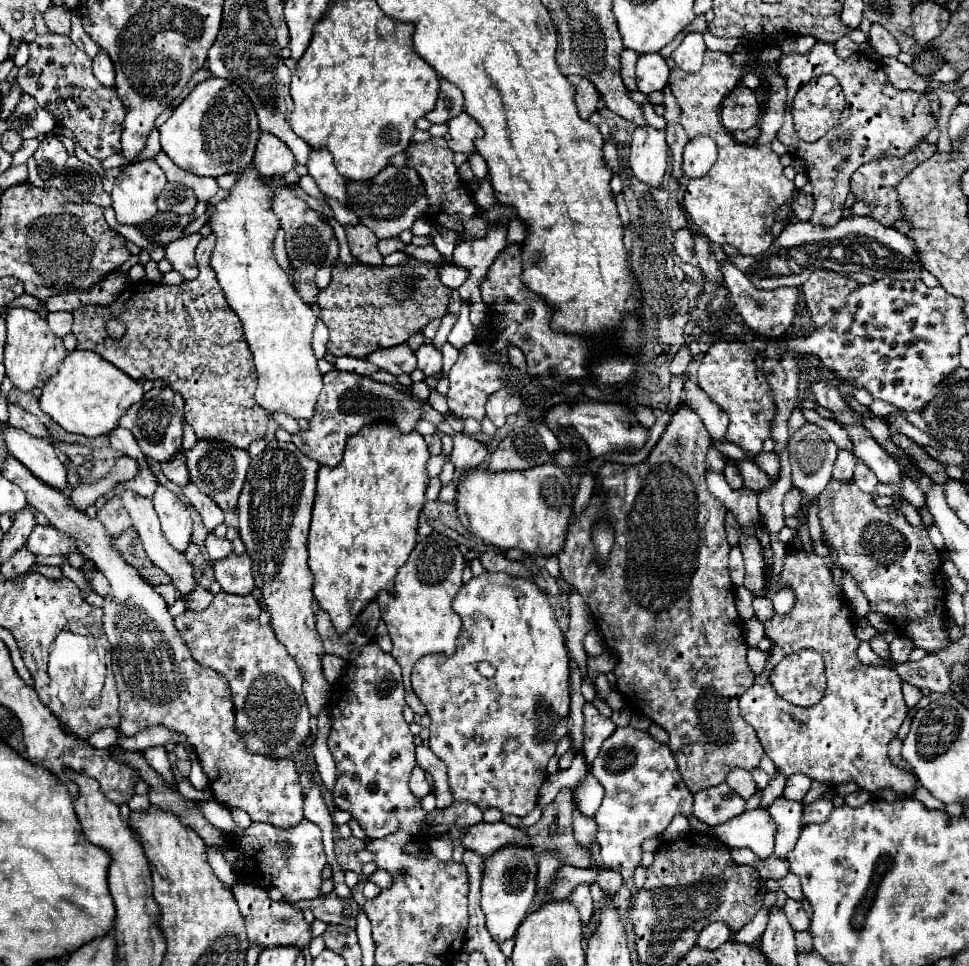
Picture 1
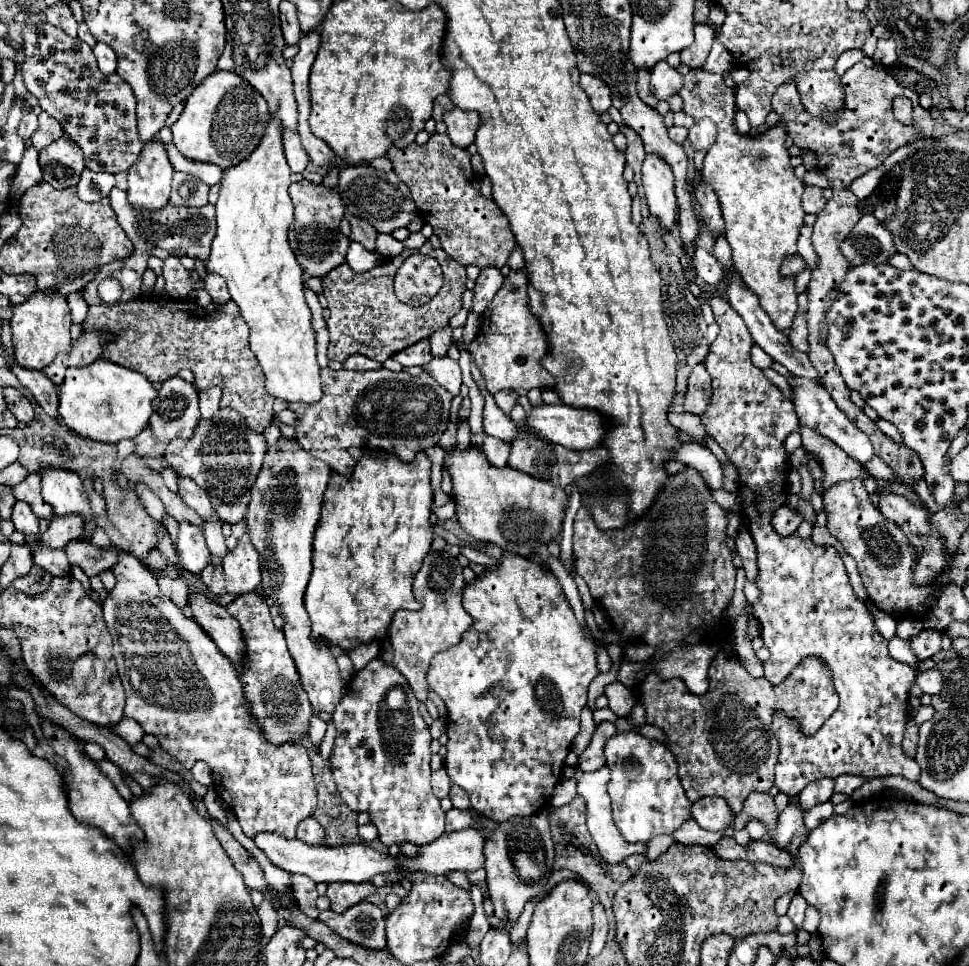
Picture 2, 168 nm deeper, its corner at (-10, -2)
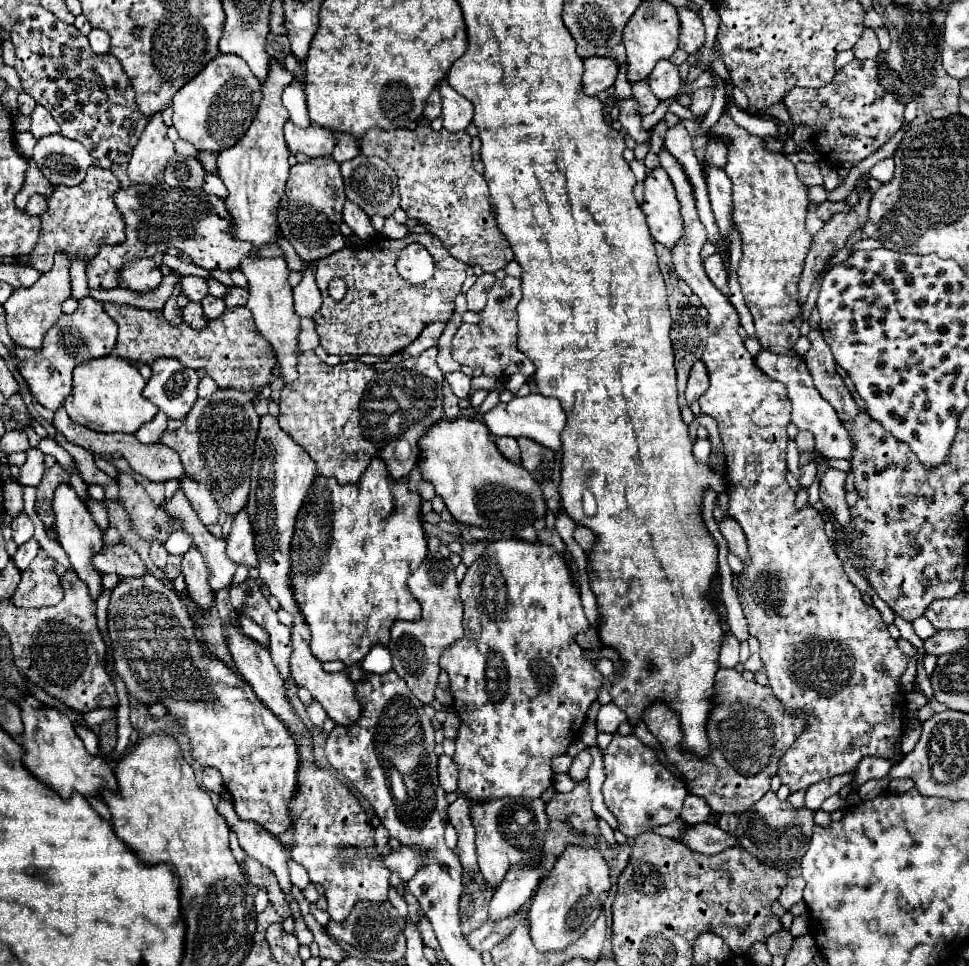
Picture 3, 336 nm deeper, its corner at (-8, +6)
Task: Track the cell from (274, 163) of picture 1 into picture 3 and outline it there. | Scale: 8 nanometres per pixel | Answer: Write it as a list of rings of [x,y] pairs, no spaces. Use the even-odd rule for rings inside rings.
[[[287,121],[285,139],[293,155],[301,151],[309,157],[323,157],[323,155],[331,155],[335,147],[335,133],[331,129],[321,129],[313,123],[307,129],[301,129],[293,121]]]

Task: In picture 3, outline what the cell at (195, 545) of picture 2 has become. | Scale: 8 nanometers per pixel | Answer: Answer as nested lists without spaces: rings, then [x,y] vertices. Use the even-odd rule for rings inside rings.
[[[191,547],[185,555],[183,555],[183,569],[181,569],[183,577],[185,577],[185,585],[187,585],[187,593],[189,597],[197,603],[199,611],[207,613],[215,601],[215,591],[209,587],[209,579],[207,579],[207,565],[203,555]]]

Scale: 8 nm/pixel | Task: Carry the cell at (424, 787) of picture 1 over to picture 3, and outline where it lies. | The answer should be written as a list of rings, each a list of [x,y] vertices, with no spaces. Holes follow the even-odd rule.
[[[447,755],[439,757],[439,783],[447,793],[457,791],[457,765]]]

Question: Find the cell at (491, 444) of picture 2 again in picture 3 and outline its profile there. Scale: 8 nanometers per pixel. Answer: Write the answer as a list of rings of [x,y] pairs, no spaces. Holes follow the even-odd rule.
[[[497,437],[495,445],[503,453],[505,459],[509,459],[513,463],[521,463],[521,451],[519,451],[519,445],[513,437]]]

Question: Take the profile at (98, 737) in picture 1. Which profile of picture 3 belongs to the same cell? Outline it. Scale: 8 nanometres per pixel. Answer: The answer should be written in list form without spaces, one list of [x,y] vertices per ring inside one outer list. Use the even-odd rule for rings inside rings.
[[[81,725],[81,727],[75,727],[75,731],[77,731],[79,739],[83,741],[87,753],[89,753],[89,755],[99,755],[99,739],[97,739],[97,735],[95,735],[91,729],[83,727],[83,725]]]

